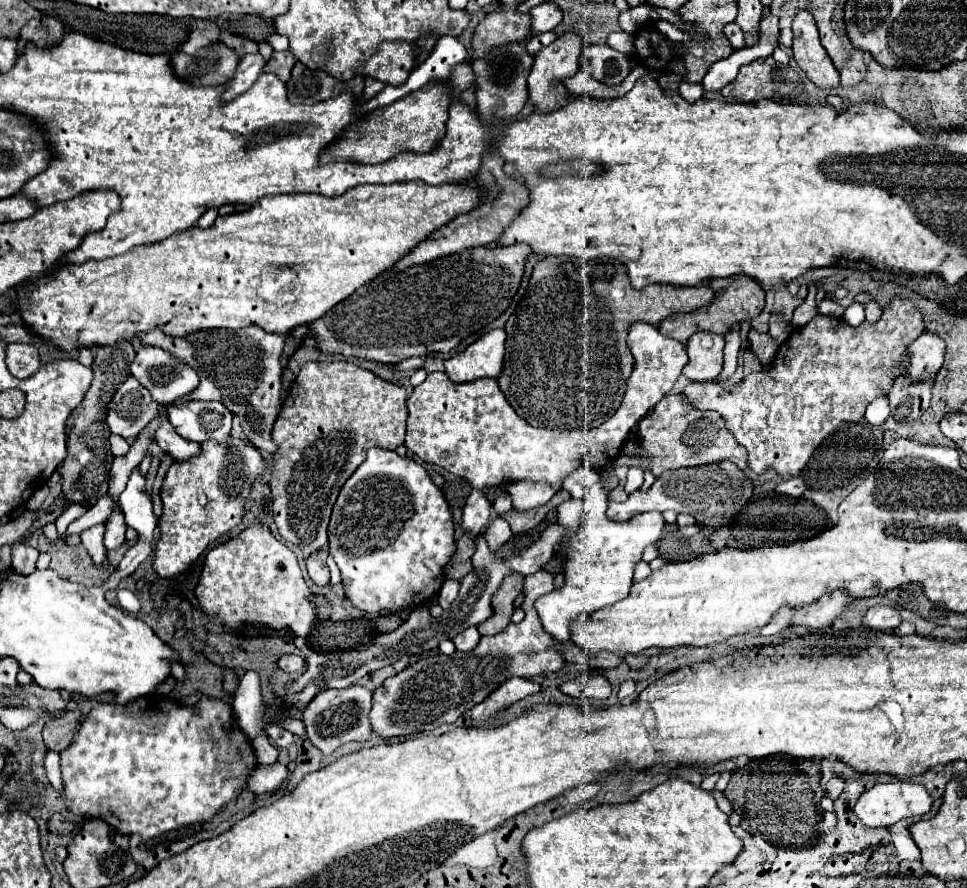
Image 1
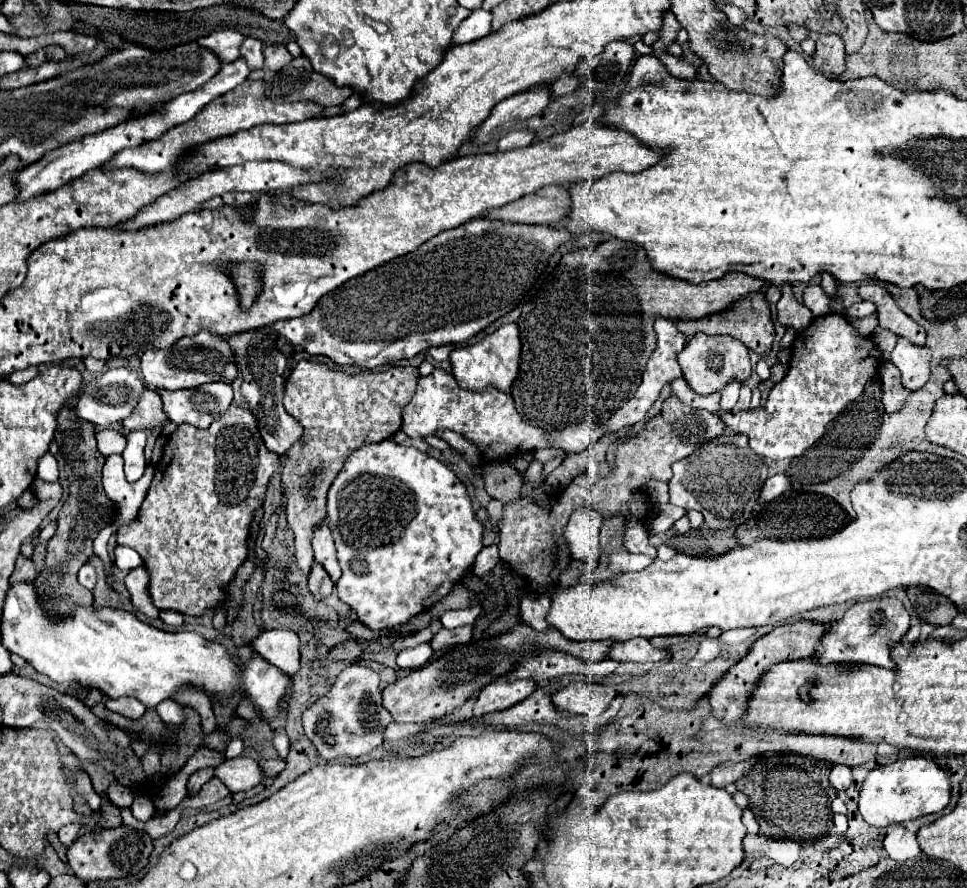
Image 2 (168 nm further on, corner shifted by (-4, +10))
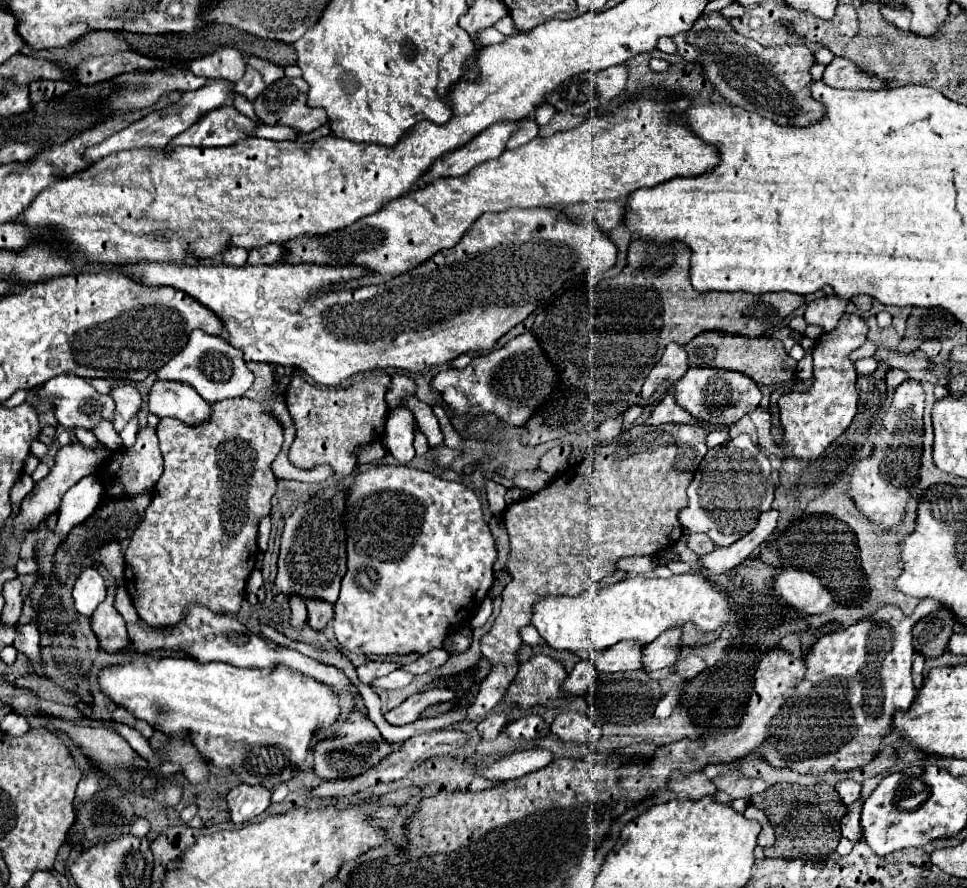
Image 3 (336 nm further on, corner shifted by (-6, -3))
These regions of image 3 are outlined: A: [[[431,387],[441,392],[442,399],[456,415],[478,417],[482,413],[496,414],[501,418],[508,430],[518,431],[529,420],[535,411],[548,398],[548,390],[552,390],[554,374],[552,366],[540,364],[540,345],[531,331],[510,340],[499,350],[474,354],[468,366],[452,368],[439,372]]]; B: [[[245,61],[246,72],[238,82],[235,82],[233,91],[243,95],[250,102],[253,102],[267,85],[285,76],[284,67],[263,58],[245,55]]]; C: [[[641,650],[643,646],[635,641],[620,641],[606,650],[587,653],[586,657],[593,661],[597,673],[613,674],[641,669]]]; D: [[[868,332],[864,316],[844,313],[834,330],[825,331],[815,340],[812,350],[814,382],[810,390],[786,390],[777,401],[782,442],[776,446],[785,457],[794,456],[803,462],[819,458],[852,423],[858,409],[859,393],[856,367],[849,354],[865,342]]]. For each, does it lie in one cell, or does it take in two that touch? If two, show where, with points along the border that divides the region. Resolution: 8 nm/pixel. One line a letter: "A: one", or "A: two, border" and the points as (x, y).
A: one
B: two, border (247, 65), (250, 64), (259, 71), (266, 85)
C: one
D: one

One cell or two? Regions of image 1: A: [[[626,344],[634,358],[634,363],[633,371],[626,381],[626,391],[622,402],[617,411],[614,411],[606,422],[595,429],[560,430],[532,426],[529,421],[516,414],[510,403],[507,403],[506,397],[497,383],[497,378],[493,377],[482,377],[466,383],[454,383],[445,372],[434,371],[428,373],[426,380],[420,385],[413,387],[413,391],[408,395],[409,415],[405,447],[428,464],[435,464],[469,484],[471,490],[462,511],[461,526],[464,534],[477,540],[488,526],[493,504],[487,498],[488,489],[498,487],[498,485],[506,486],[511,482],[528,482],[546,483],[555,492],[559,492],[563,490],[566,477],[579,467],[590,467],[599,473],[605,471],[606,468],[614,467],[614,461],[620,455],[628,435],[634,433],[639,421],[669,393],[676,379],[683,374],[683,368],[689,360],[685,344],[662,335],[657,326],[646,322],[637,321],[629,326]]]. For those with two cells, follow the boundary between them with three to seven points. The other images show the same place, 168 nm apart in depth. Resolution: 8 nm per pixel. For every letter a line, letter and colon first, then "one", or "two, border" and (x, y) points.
A: one

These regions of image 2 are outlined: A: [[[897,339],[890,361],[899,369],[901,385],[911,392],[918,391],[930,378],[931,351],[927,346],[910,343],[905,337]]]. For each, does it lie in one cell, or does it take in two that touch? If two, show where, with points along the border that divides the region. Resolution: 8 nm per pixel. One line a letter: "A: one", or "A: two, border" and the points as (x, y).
A: one

